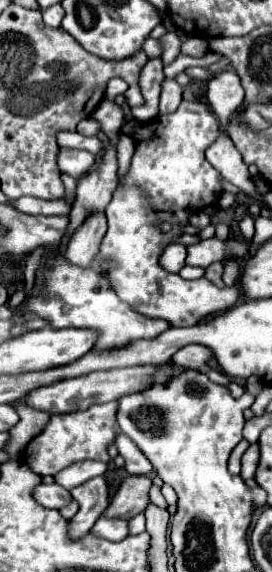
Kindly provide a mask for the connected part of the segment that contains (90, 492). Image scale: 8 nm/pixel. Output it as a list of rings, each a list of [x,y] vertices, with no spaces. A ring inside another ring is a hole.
[[[96,476],[70,490],[70,494],[80,504],[80,510],[68,520],[68,538],[80,540],[88,534],[102,510],[108,506],[108,486],[102,476]]]

